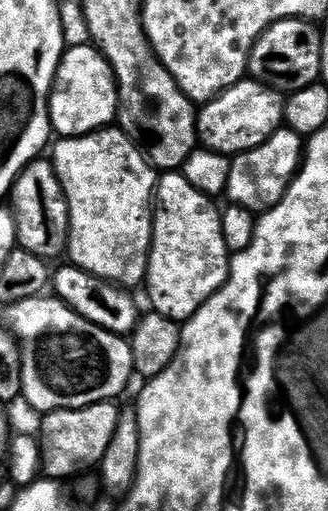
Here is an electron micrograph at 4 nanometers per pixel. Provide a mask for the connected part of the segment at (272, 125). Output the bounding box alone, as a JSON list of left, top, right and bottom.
[198,80,284,156]

